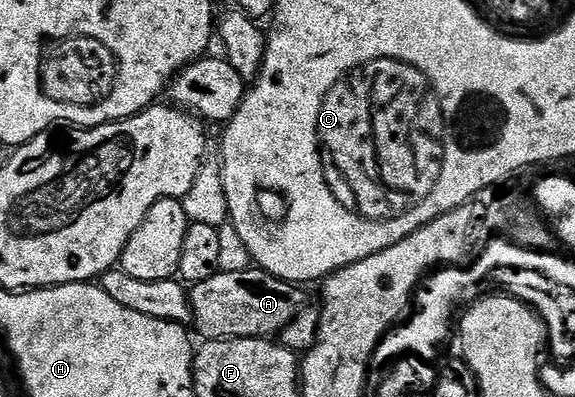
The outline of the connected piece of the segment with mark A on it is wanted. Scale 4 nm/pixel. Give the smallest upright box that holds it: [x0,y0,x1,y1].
[189,268,308,340]

